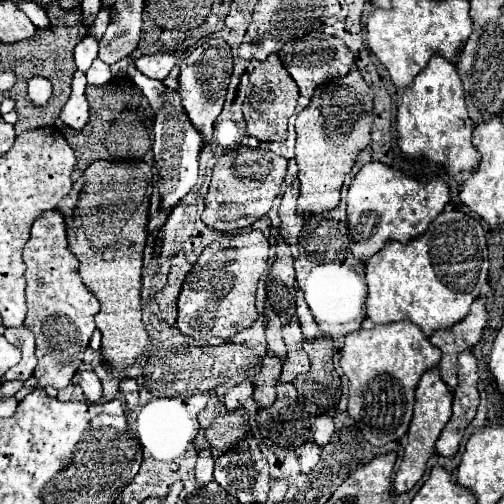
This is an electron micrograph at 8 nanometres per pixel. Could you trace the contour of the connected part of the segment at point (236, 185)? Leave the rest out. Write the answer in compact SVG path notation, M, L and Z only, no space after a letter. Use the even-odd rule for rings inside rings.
M240 146L234 156L222 156L214 170L210 192L206 194L206 208L202 222L218 232L234 232L238 228L252 226L258 218L268 214L274 198L280 192L280 184L286 178L286 158L266 152L262 148Z

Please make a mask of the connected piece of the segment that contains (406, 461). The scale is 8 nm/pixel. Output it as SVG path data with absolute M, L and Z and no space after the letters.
M430 368L422 374L418 388L416 388L416 406L414 406L414 416L412 416L412 422L408 428L408 442L406 442L402 464L394 478L396 494L410 490L422 478L422 474L426 470L426 462L428 462L430 454L434 452L434 444L436 444L446 420L450 418L450 414L452 414L452 392L446 386L446 382L440 378L438 368Z

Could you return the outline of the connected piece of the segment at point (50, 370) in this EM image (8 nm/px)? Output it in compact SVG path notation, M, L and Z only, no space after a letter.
M48 210L40 218L36 218L30 240L24 244L24 264L28 302L28 316L24 326L28 326L28 330L32 330L36 338L38 366L34 372L36 386L22 388L16 394L18 402L28 392L44 390L46 386L64 390L72 382L82 362L84 350L88 348L88 342L96 330L94 316L98 312L98 300L80 280L78 258L68 250L64 218L58 210Z

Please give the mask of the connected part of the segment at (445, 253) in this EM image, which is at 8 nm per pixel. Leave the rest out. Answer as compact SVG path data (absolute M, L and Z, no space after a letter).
M448 204L422 236L406 244L388 240L388 244L366 262L366 316L374 324L410 318L430 336L434 330L450 328L468 314L486 276L488 246L482 222L454 204Z

